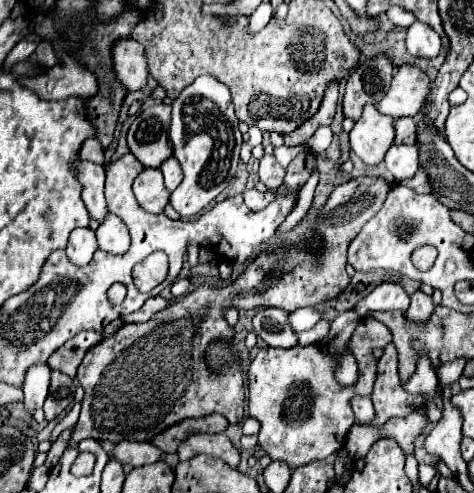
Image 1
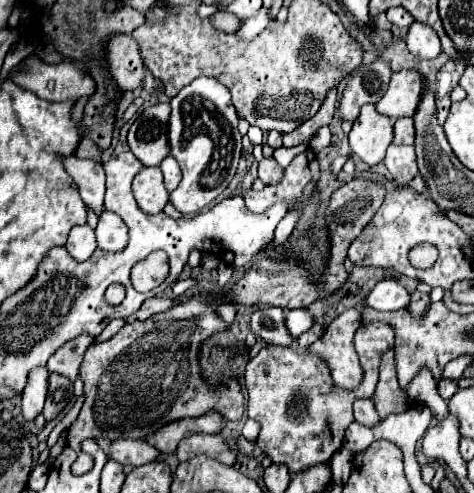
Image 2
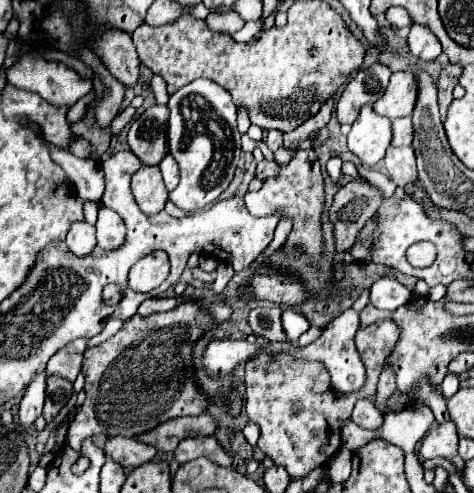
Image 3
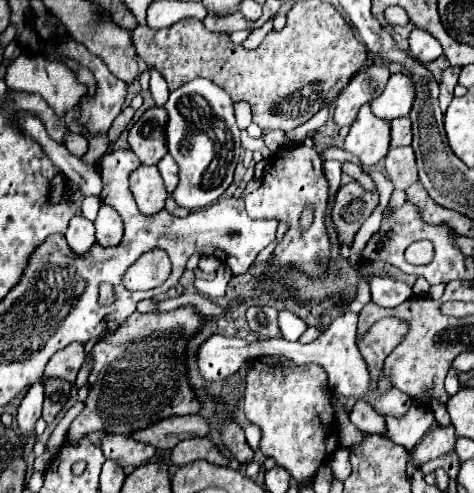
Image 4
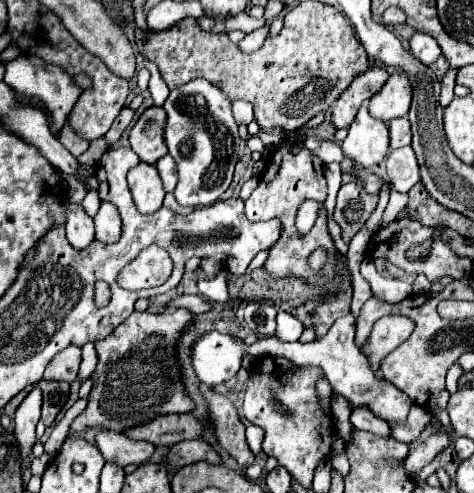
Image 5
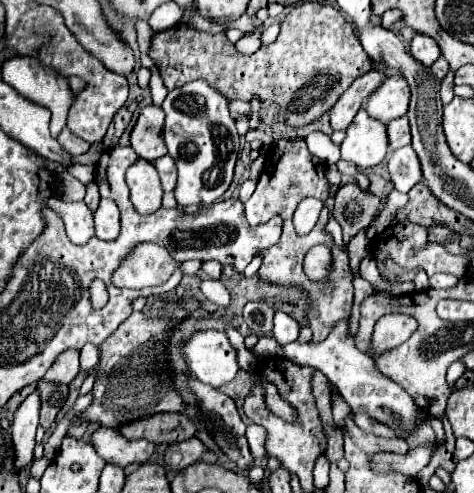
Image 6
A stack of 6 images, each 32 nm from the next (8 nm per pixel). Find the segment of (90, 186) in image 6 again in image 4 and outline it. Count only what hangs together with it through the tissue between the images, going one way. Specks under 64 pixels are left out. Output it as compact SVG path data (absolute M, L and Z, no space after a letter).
M95 196L85 197L81 202L83 215L92 222L95 221L100 206L101 200Z

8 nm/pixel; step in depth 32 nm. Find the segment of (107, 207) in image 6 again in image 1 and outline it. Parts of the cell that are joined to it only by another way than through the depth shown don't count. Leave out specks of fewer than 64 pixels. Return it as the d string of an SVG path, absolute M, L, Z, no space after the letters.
M108 214L108 220L104 220L104 224L100 224L100 228L96 230L96 238L98 238L100 250L104 250L108 254L124 254L130 248L128 228L114 214Z

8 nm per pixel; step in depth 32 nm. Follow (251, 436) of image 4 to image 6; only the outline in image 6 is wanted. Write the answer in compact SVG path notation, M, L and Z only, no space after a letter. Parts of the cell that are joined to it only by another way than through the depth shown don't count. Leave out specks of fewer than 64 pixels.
M250 424L250 426L246 428L246 438L248 438L248 444L250 444L250 452L252 452L252 456L254 456L256 460L266 456L266 454L264 454L264 436L266 436L264 428L260 428L260 426L256 426L256 424Z

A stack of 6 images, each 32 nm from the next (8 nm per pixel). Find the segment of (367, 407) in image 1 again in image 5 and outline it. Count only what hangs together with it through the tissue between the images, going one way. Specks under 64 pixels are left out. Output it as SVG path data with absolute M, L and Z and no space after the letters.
M366 406L354 408L352 416L350 416L350 422L358 430L366 430L366 432L372 432L372 434L378 434L378 436L390 436L388 424L384 424L382 418L376 418L376 414L372 414Z

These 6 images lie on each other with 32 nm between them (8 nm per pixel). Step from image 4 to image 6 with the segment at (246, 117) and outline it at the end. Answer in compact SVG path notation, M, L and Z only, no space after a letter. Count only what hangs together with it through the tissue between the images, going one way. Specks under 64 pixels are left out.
M234 100L229 103L230 114L234 119L237 119L239 116L247 115L251 116L252 110L248 102L242 100Z

